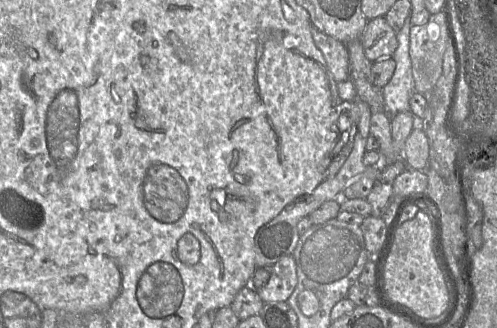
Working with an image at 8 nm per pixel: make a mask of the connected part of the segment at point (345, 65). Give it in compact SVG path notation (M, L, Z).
M313 25L311 30L314 43L322 52L334 80L338 83L349 79L349 53L346 45L314 28Z

